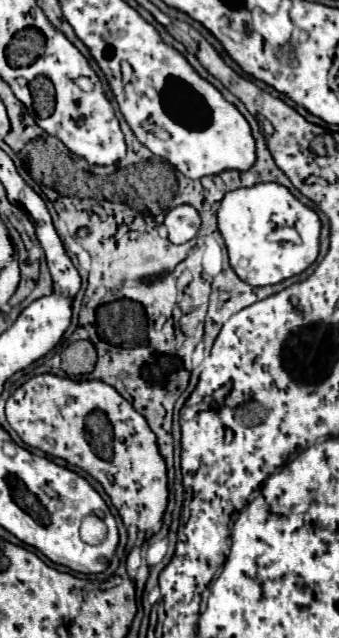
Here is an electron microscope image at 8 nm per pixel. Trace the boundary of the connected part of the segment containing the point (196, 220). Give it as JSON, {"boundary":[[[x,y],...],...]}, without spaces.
{"boundary":[[[178,205],[168,211],[164,225],[168,227],[168,239],[172,243],[186,243],[194,239],[200,229],[200,215],[192,205]]]}

